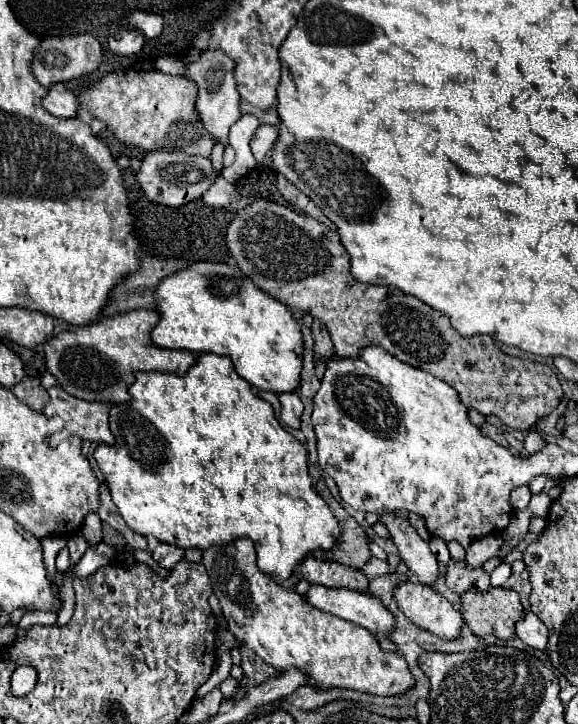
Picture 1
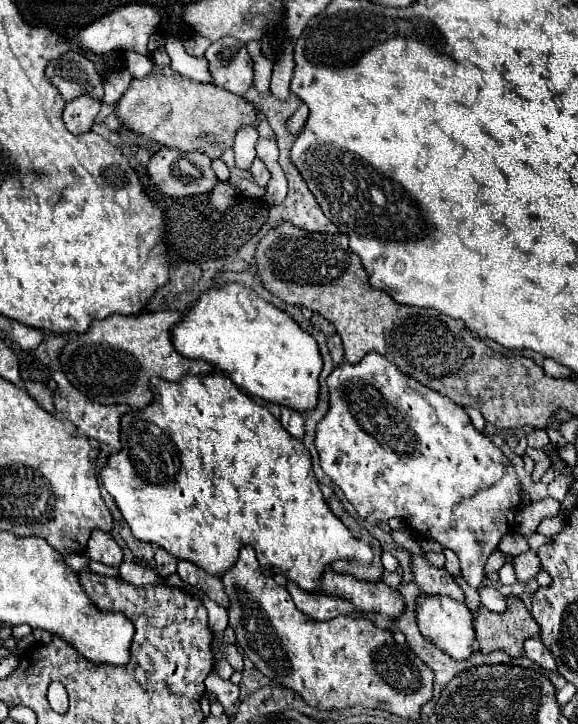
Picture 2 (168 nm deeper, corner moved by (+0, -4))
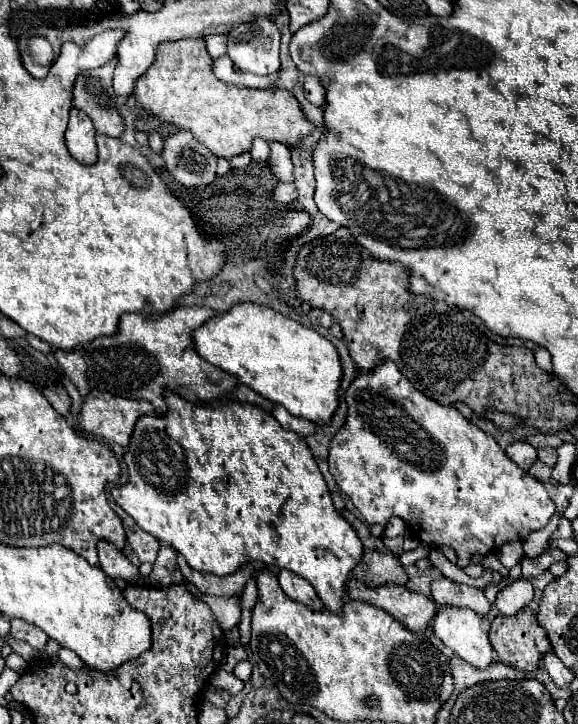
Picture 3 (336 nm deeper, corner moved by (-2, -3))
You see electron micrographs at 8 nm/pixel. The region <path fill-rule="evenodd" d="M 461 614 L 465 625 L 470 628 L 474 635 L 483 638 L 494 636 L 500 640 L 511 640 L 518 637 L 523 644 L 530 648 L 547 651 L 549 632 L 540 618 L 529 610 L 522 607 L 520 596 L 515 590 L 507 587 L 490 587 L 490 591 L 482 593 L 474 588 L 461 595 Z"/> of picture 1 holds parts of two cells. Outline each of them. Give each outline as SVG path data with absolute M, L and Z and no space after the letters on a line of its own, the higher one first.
M490 587L490 591L482 593L474 588L461 595L461 614L465 625L470 628L474 635L483 638L494 636L500 640L511 640L516 637L515 625L525 615L520 596L515 590L507 587Z
M530 609L525 610L523 618L516 623L515 634L523 644L530 646L530 648L542 652L547 651L548 628Z

